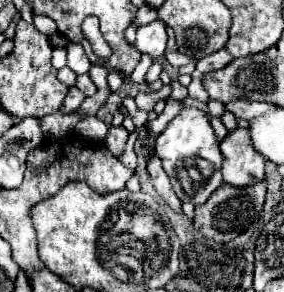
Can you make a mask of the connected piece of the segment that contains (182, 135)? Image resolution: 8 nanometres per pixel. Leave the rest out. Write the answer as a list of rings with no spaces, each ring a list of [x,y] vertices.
[[[196,107],[182,109],[182,113],[168,123],[156,139],[156,155],[162,159],[164,171],[170,177],[172,189],[180,201],[192,201],[194,205],[206,203],[206,199],[222,185],[222,155],[216,135],[208,117]]]

